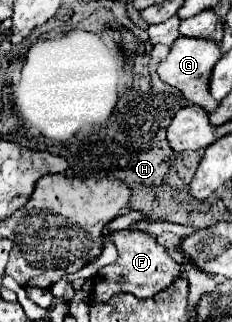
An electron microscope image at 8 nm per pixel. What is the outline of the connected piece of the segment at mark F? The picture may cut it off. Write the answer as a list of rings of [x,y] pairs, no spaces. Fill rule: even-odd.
[[[126,229],[126,231],[114,231],[110,239],[118,249],[118,259],[112,265],[102,267],[96,275],[96,281],[116,283],[118,291],[128,291],[136,295],[138,299],[148,299],[164,291],[180,275],[180,263],[176,263],[168,255],[168,251],[156,243],[154,235],[144,233],[144,231]]]

